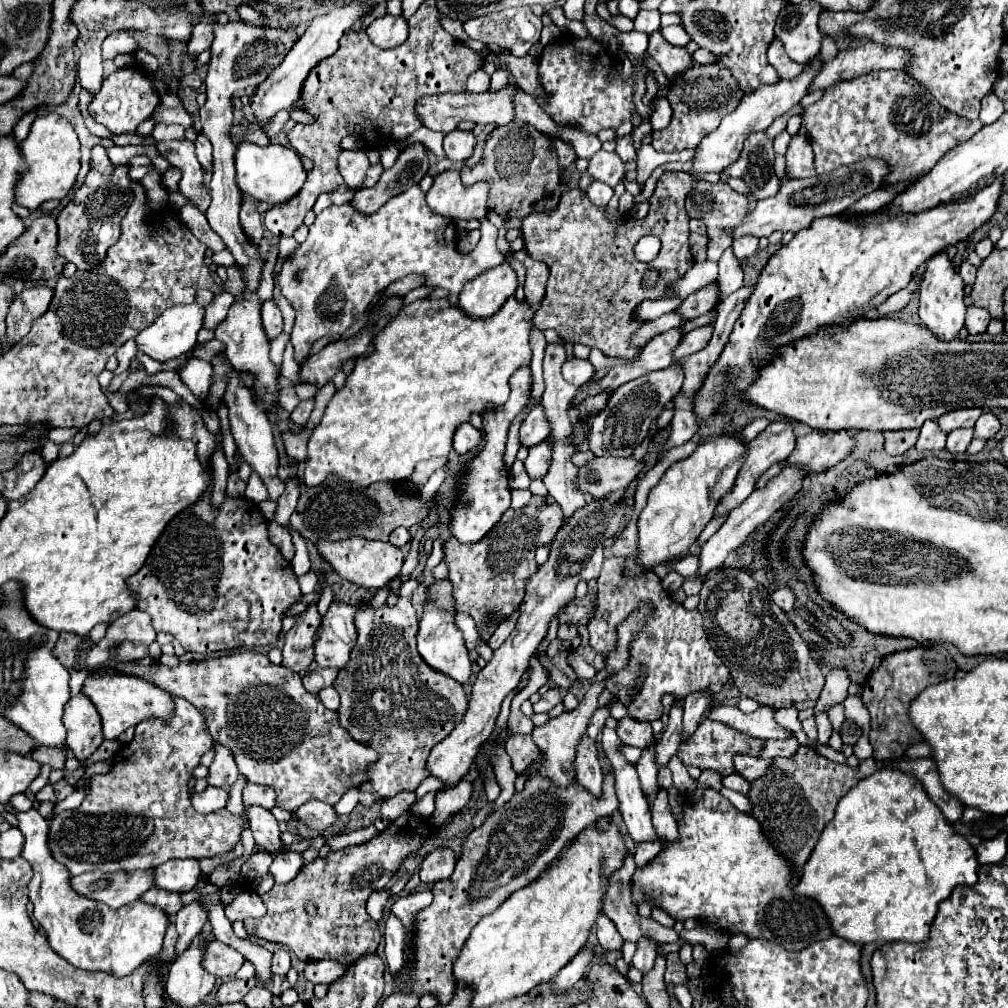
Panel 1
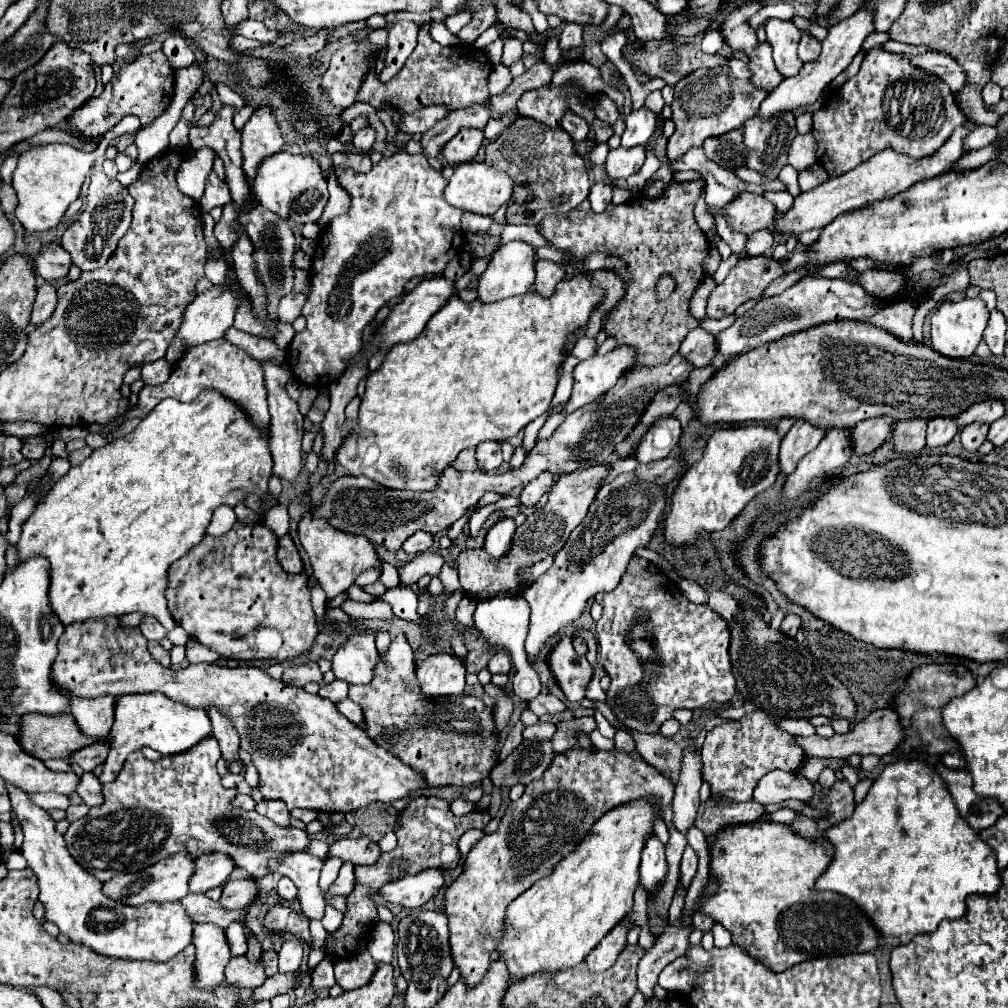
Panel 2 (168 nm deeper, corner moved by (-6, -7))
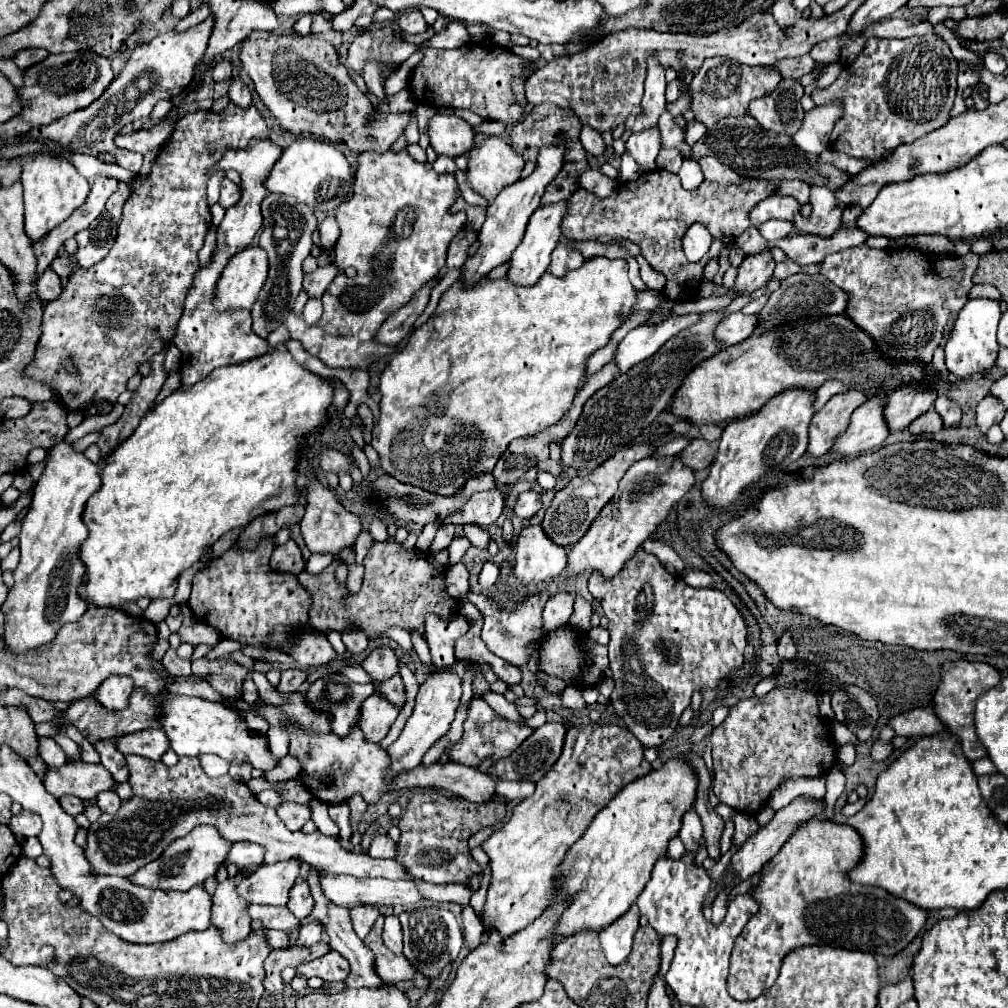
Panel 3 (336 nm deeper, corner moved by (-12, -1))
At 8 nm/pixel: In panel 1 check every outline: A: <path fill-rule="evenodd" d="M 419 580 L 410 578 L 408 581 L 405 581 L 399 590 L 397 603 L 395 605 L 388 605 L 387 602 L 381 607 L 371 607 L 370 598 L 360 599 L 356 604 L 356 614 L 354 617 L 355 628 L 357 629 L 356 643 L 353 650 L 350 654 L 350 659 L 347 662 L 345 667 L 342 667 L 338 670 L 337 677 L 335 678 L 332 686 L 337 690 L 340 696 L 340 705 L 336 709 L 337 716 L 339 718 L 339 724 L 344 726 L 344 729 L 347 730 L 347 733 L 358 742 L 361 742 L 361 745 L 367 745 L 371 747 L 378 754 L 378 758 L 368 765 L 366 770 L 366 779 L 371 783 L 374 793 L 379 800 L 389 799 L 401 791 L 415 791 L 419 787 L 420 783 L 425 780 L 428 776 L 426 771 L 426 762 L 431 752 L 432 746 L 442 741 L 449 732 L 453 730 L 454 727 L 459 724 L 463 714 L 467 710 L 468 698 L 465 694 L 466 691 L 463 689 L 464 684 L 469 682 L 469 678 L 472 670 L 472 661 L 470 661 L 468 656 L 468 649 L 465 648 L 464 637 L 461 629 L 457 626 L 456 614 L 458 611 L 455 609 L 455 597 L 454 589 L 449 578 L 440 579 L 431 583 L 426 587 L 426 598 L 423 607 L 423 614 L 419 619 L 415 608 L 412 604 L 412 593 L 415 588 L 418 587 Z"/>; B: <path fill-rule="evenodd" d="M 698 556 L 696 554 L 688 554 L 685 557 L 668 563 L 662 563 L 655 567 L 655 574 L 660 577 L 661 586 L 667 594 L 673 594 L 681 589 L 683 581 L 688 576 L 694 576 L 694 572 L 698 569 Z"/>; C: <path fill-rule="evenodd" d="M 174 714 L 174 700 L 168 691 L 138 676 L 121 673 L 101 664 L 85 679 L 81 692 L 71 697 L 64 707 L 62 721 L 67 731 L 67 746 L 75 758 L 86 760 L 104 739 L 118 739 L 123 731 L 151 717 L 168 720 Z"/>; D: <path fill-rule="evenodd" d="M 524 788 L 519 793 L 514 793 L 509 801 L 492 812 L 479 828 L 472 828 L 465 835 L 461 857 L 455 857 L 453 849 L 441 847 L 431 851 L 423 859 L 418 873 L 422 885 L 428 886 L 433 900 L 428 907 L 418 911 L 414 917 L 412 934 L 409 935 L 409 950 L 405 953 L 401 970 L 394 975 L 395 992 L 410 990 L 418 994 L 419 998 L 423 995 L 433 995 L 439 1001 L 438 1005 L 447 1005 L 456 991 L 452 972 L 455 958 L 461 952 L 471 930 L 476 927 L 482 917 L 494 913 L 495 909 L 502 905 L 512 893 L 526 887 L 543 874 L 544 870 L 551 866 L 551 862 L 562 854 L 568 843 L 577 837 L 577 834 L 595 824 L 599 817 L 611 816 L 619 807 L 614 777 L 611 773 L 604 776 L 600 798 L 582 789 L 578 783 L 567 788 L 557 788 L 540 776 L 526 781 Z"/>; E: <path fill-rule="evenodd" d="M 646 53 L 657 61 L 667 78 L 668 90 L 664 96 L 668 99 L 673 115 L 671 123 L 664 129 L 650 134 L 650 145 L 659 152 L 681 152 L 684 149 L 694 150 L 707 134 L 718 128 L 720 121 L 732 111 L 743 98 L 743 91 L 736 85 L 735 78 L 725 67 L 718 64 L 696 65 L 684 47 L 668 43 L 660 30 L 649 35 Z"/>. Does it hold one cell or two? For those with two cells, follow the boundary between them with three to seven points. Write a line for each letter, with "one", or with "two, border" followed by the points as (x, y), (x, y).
A: two, border (419, 619), (415, 635), (418, 654), (430, 667), (463, 684)
B: two, border (660, 578), (673, 569), (677, 570), (685, 578)
C: two, border (80, 693), (84, 694), (92, 702), (98, 713), (101, 732), (104, 738)
D: two, border (458, 858), (454, 864), (454, 869), (446, 879), (437, 880), (427, 885)
E: two, border (694, 64), (680, 77), (668, 89)

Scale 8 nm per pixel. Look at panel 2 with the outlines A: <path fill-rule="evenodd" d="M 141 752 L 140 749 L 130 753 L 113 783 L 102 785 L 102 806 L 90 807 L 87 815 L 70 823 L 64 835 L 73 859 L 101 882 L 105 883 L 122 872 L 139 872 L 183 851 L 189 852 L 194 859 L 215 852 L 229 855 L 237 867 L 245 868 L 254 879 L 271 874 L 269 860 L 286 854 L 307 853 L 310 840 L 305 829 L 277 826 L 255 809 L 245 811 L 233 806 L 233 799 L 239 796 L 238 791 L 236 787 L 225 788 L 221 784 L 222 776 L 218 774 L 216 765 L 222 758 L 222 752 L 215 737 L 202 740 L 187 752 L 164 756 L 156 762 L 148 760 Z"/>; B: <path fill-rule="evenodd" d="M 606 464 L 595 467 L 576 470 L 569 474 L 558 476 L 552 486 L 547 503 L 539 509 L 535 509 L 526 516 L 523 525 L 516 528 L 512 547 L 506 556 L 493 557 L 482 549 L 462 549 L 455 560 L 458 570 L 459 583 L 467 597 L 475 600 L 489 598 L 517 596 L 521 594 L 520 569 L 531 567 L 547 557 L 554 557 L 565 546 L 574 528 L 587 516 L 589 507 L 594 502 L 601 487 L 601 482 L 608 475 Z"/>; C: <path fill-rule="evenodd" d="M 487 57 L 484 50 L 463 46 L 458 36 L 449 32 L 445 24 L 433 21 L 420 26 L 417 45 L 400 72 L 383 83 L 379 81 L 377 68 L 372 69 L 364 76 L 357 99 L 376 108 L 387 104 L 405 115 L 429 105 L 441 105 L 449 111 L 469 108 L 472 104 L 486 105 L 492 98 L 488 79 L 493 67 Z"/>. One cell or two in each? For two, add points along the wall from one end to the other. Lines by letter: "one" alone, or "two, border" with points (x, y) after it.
A: one
B: one
C: two, border (430, 24), (430, 35), (436, 41), (446, 46), (460, 44)

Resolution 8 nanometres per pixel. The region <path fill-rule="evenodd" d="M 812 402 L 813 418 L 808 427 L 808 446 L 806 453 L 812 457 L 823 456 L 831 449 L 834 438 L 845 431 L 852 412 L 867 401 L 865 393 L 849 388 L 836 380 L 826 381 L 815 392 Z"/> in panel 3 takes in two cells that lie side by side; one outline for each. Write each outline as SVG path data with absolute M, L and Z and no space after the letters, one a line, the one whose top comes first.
M836 380L824 382L822 386L814 392L815 400L812 402L814 412L817 412L819 409L823 408L829 399L835 397L835 394L846 392L848 389L849 387Z
M849 388L846 392L835 394L823 408L814 412L808 427L806 453L812 457L827 453L834 438L846 430L852 412L867 399L861 390Z

